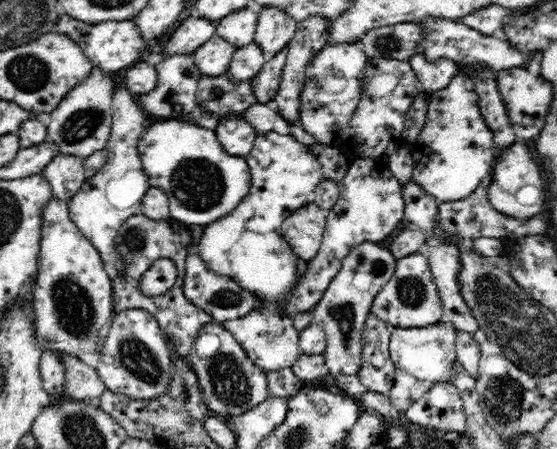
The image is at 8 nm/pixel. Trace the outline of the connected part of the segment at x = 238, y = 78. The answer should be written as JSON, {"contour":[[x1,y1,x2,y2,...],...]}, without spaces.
{"contour":[[252,42,245,47,237,48,226,74,233,83,252,80,266,62,267,59,260,46]]}

